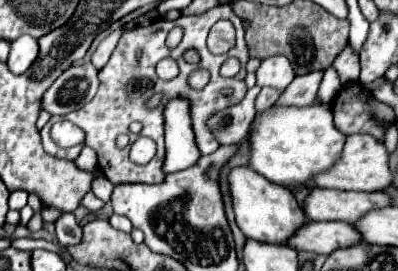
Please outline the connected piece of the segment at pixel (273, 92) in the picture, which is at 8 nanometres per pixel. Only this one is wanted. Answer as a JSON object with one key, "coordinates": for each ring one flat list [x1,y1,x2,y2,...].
{"coordinates":[[263,87,261,89,261,93,259,93,259,97,257,97,257,113,263,113,263,111,267,111,269,107,273,107,275,105,275,101,279,99,279,91,277,89,271,89,271,87]]}

